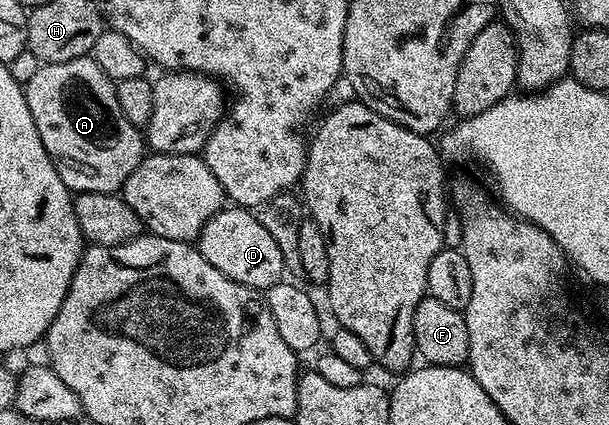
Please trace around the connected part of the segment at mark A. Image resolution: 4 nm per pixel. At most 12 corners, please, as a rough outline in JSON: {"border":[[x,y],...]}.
{"border":[[91,55],[23,85],[73,193],[119,193],[144,159]]}

